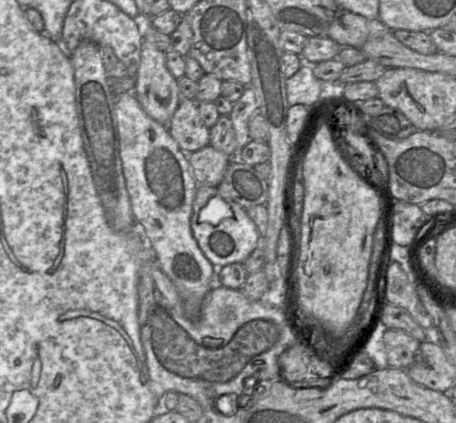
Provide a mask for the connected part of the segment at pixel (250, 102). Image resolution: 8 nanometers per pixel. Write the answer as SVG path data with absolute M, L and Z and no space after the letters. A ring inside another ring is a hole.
M250 85L246 86L243 95L233 103L232 111L228 115L235 130L238 152L251 141L249 122L257 112L258 106L255 92Z

